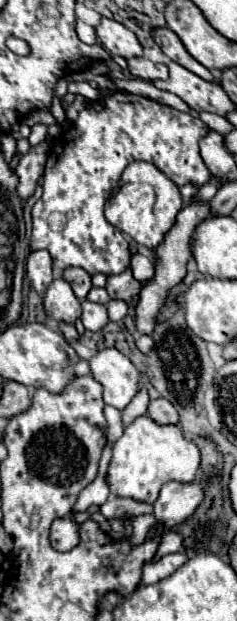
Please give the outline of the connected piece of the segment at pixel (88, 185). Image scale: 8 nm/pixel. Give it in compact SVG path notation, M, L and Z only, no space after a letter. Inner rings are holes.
M113 92L107 98L99 98L99 100L101 102L83 108L79 112L79 118L73 122L73 126L63 134L59 134L49 150L49 158L43 174L43 196L33 206L31 250L41 250L41 248L49 250L53 258L53 266L59 270L77 266L89 272L91 276L95 274L109 276L109 274L121 274L131 258L129 242L119 232L119 228L111 226L103 216L105 202L109 200L127 164L135 160L151 162L163 174L167 174L177 186L183 186L185 182L195 182L197 186L203 186L205 182L209 182L211 174L199 156L197 144L205 134L209 134L209 128L199 118L163 106L159 102L153 102L145 96L137 96L129 92Z

